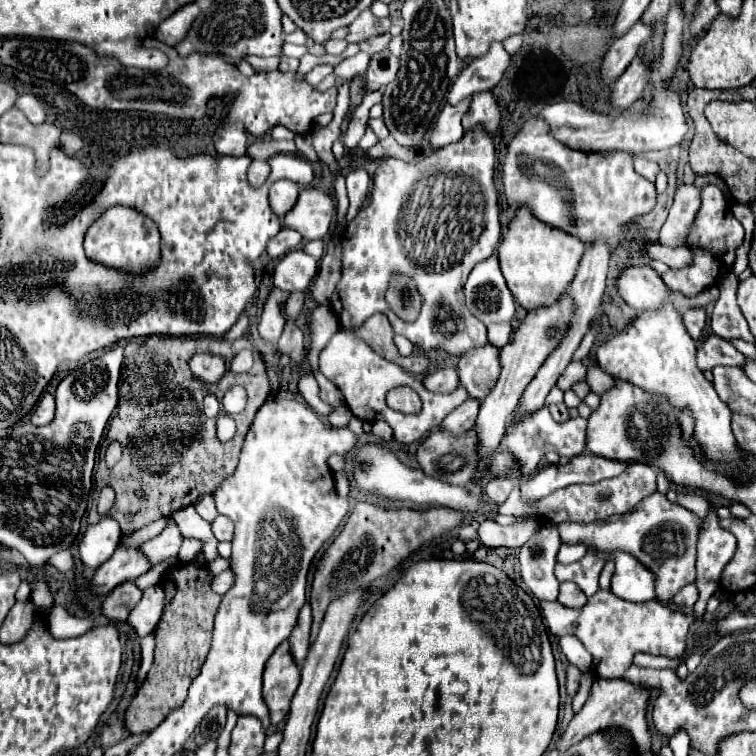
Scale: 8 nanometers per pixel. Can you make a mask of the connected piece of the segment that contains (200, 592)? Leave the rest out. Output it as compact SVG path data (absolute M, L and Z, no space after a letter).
M191 562L185 564L185 576L177 582L175 576L165 576L161 582L165 590L165 606L163 616L155 628L155 666L153 674L145 678L145 690L139 690L131 700L125 712L125 728L131 734L149 732L159 726L169 712L179 708L187 698L187 688L191 680L199 674L209 646L211 646L211 632L213 620L221 602L221 596L211 590L211 574L205 564L193 566Z

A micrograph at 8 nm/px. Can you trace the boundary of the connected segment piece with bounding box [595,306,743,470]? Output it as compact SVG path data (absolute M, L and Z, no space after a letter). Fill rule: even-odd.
M663 306L659 310L641 312L627 330L599 344L595 356L599 368L607 374L633 382L643 390L665 396L677 410L689 406L695 416L693 438L705 450L705 458L721 462L733 470L741 470L743 460L731 432L731 410L725 402L721 402L721 398L717 398L713 384L697 368L695 352L697 346L685 330L681 310L675 310L675 306Z

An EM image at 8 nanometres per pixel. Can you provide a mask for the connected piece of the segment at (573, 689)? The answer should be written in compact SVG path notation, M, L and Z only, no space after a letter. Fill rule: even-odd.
M569 666L567 668L567 694L573 698L579 690L579 668Z

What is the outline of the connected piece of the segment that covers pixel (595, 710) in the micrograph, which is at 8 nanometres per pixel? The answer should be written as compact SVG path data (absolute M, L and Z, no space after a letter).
M595 680L589 700L585 702L583 710L579 714L575 714L575 718L569 722L565 734L557 740L555 748L559 752L563 752L569 746L573 746L575 742L581 742L585 736L603 730L607 724L623 724L633 732L639 752L651 750L651 732L649 732L647 720L645 720L647 698L649 698L649 690L643 686L633 686L631 682L625 682L625 680Z

